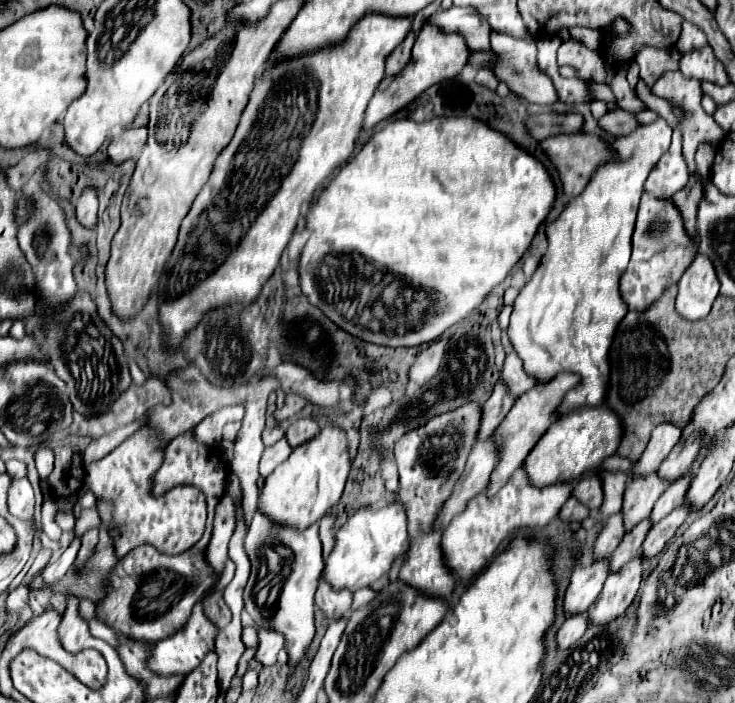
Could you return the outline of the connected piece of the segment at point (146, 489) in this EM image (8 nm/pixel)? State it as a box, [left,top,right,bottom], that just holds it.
[85,428,207,560]

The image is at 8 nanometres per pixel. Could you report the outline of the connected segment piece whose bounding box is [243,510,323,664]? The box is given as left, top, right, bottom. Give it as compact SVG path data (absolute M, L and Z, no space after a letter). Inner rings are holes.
M261 510L255 512L253 522L249 526L247 532L247 540L245 540L245 552L251 560L251 576L245 588L245 610L253 616L257 626L271 626L277 630L283 630L283 636L287 638L285 650L289 654L289 662L297 664L303 656L305 650L309 648L313 636L315 636L315 604L313 604L313 596L317 590L317 578L321 574L323 568L323 554L321 554L321 542L319 542L319 524L311 524L305 530L297 530L293 526L283 526L277 524L273 520L269 520ZM263 542L283 542L283 546L287 546L293 552L293 562L289 568L289 574L283 578L283 582L279 586L273 584L259 584L259 550L263 546ZM257 578L257 582L255 582ZM259 584L259 586L257 586Z

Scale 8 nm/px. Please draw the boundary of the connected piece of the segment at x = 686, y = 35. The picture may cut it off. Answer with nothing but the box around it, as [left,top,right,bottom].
[677,28,707,52]

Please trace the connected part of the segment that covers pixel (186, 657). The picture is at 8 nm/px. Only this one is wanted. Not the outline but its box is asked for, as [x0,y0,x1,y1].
[149,597,217,674]

